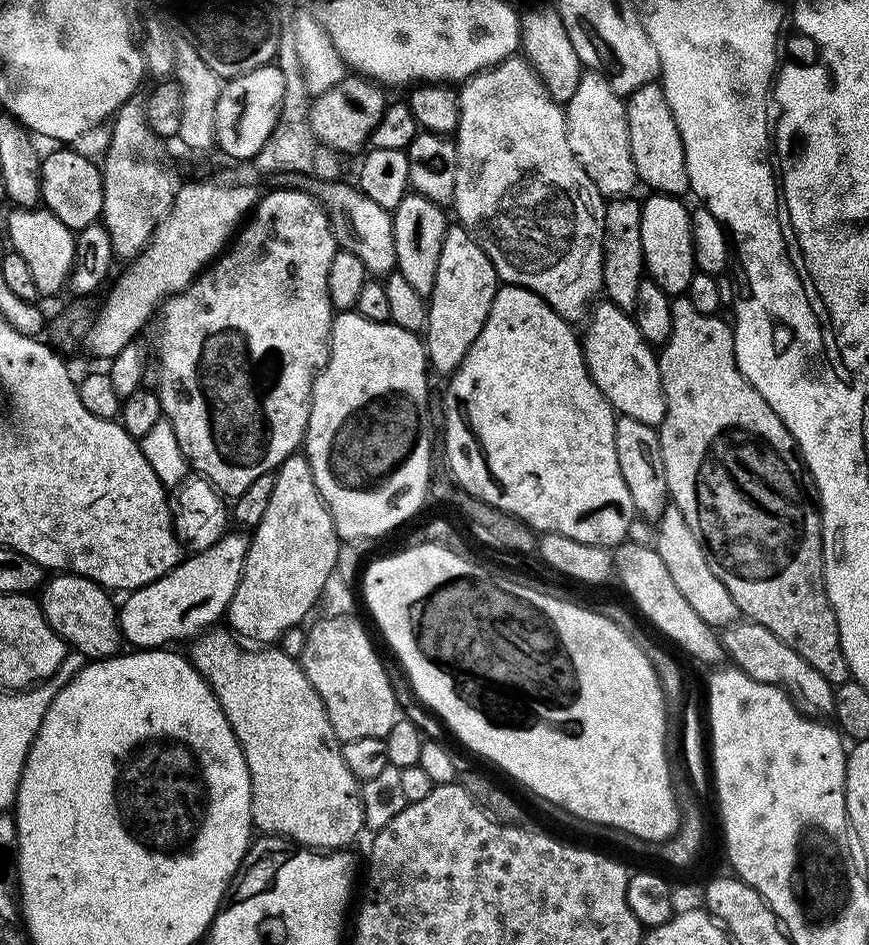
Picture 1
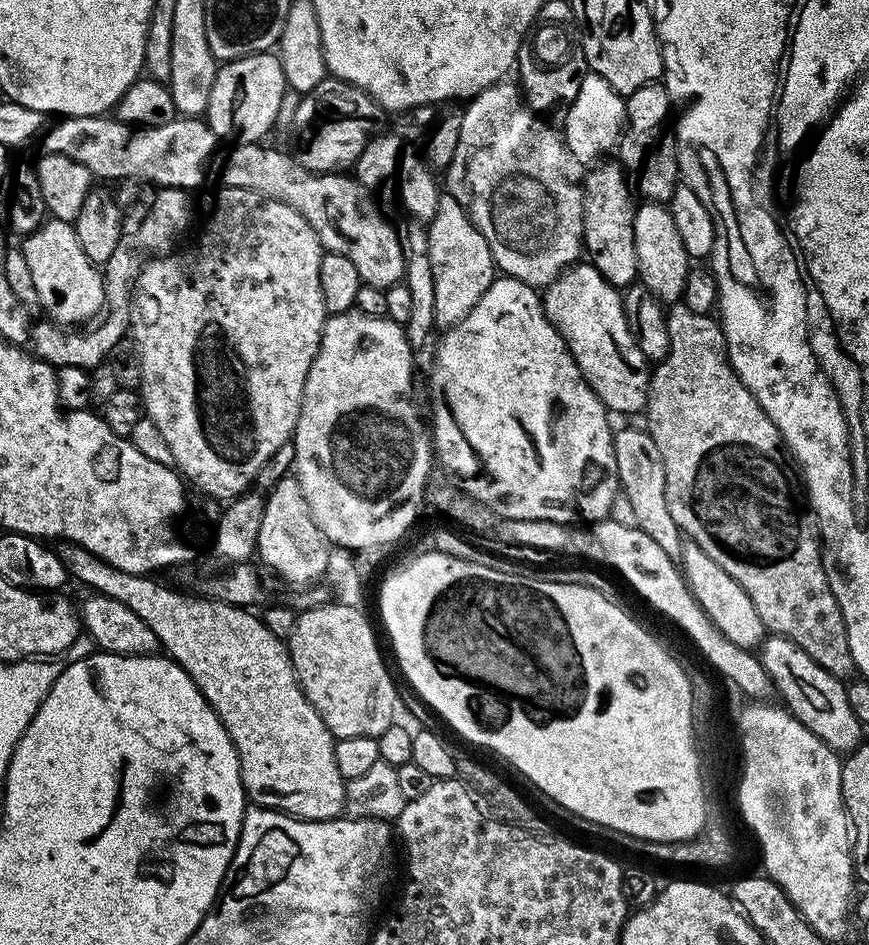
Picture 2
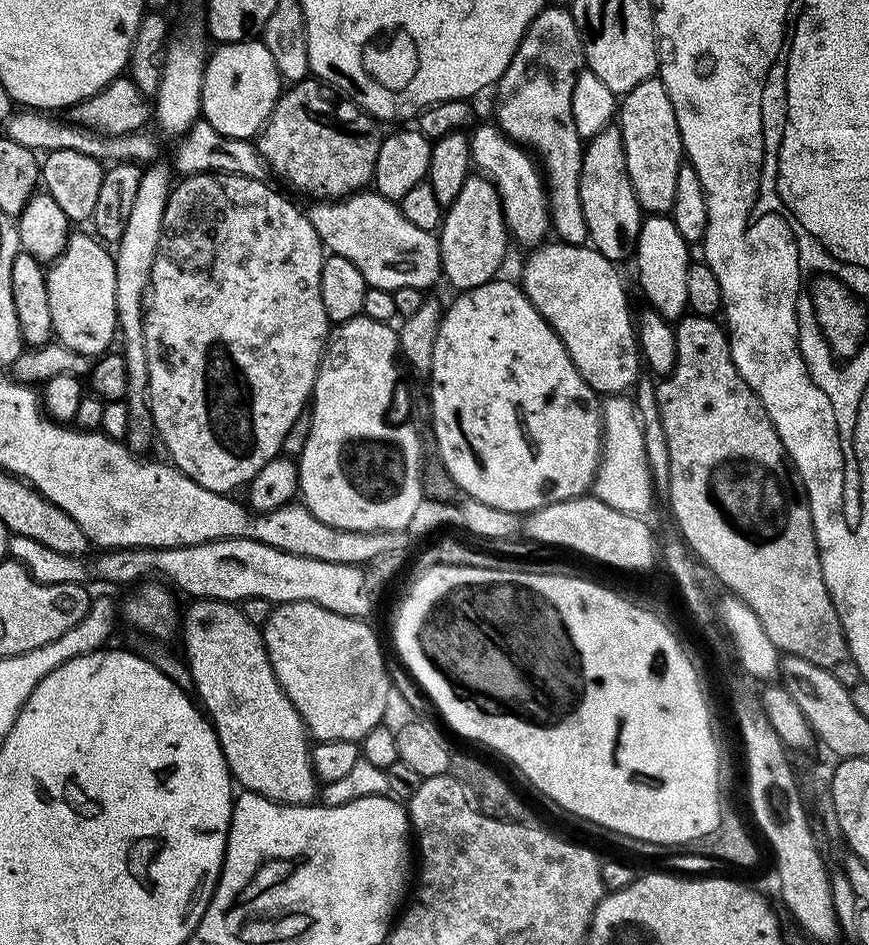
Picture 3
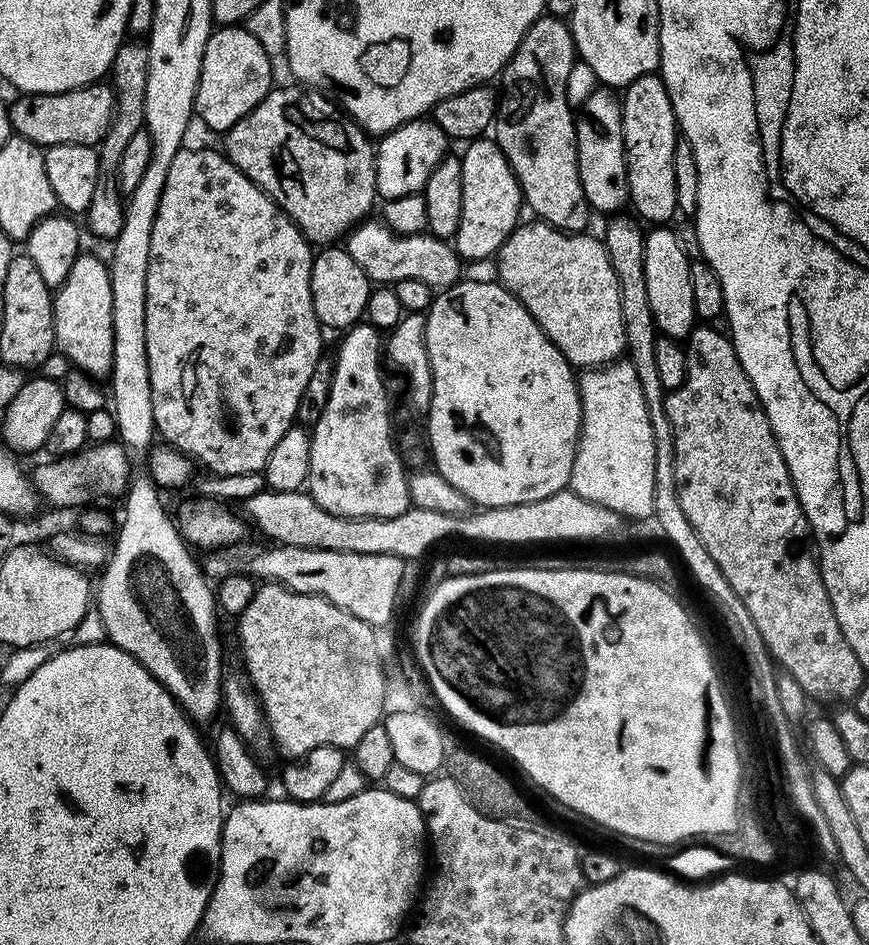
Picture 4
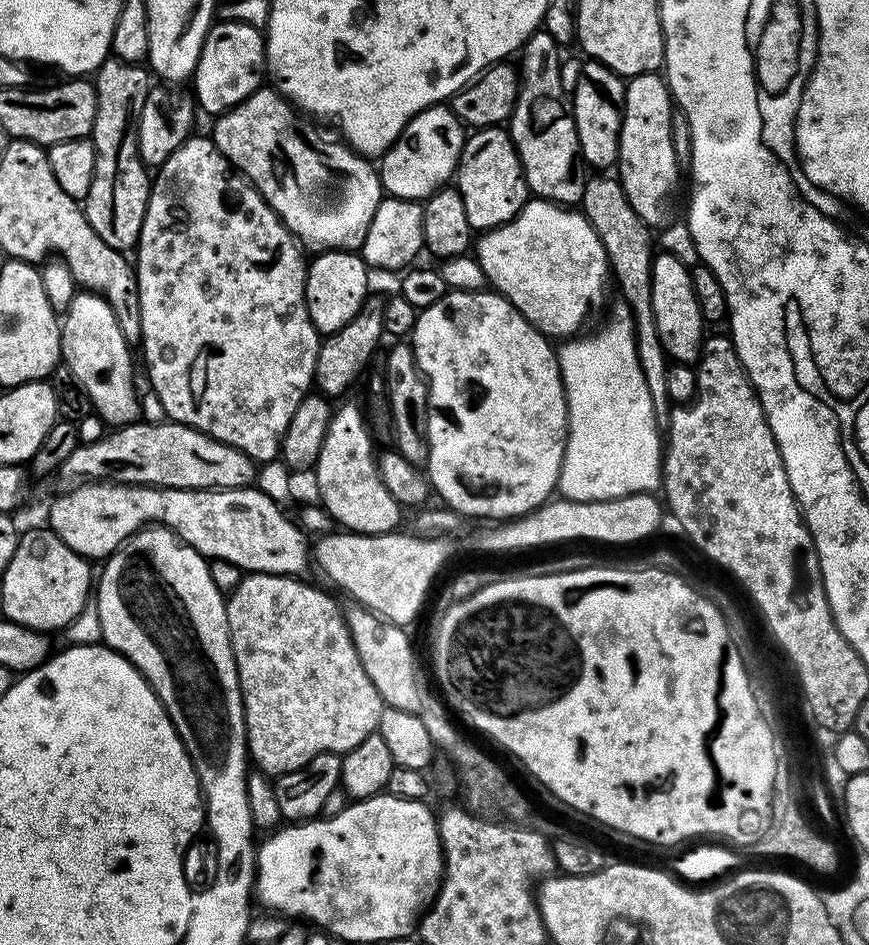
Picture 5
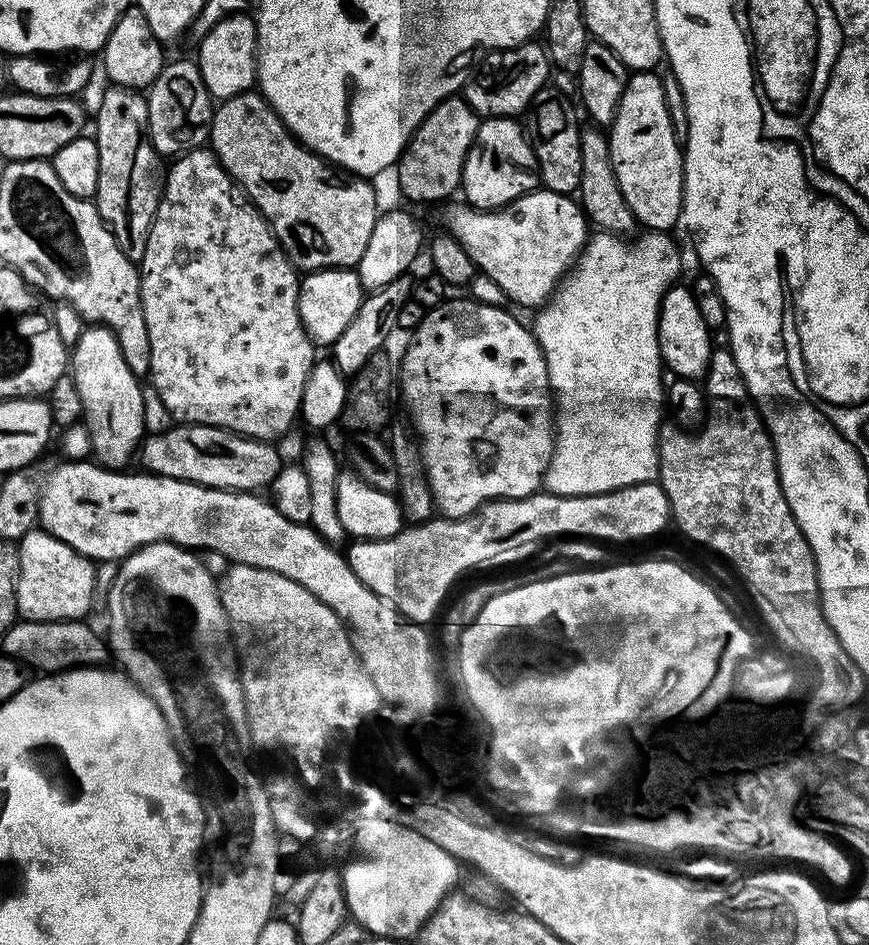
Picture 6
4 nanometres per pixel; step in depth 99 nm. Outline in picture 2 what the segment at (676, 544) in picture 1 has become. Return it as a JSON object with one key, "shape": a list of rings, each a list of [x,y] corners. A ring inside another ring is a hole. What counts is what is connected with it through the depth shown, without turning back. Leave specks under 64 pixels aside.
{"shape":[[[685,541],[682,545],[680,571],[687,586],[690,587],[695,601],[699,603],[715,628],[728,641],[749,650],[755,649],[763,643],[766,629],[750,596],[730,574],[722,570],[712,558],[708,558],[701,548],[692,541]]]}

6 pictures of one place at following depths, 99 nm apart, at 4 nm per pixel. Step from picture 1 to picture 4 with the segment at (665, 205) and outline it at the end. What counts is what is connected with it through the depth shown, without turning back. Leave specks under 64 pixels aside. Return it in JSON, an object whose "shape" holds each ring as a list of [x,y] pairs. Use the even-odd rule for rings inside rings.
{"shape":[[[656,226],[644,238],[644,265],[646,266],[646,290],[650,293],[650,310],[654,314],[657,329],[665,337],[677,342],[683,341],[692,329],[697,327],[696,311],[694,310],[694,289],[690,287],[690,256],[684,253],[680,240],[671,232],[671,227]]]}

